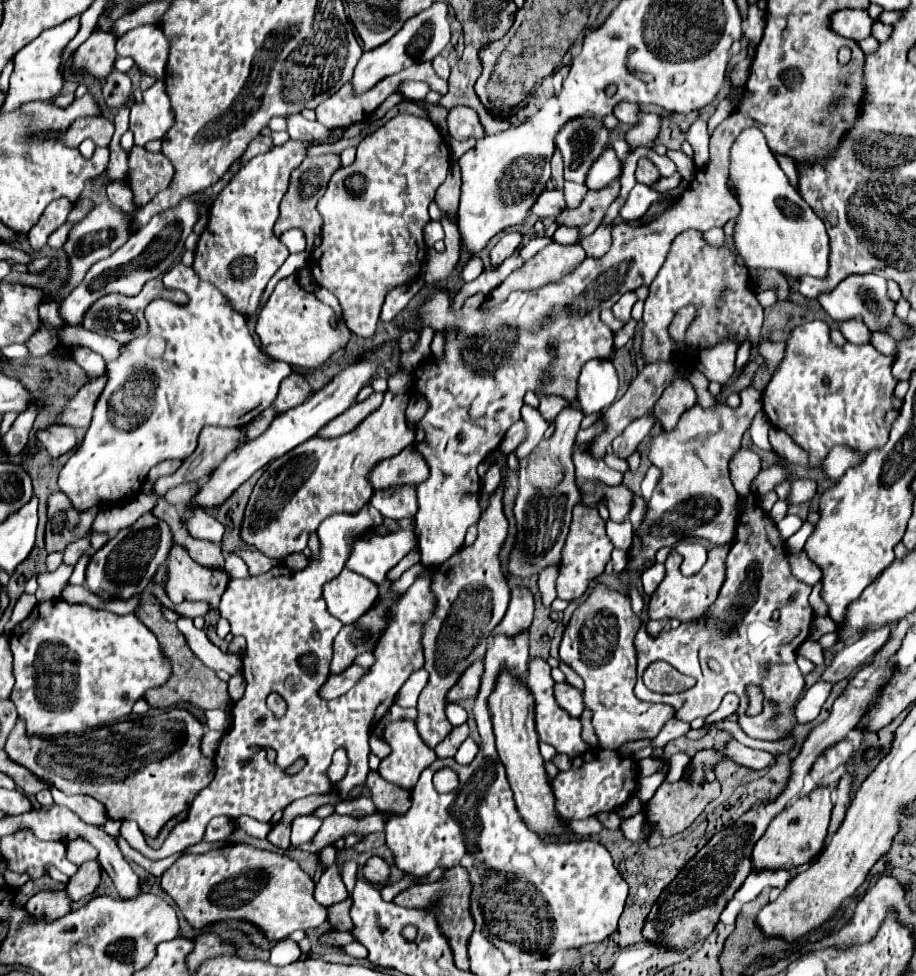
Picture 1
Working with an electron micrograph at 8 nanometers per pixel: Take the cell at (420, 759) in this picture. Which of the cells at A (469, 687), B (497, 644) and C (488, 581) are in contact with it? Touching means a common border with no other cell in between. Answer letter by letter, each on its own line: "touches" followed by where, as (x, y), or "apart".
A: apart
B: touches (420, 774)
C: touches (420, 736)

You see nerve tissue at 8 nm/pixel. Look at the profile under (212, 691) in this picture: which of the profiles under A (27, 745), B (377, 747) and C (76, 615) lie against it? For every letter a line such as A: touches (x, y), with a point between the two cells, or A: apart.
A: touches (172, 707)
B: apart
C: touches (161, 651)

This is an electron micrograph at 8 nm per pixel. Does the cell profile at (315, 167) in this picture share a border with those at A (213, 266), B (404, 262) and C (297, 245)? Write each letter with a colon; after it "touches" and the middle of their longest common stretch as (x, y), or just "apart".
A: touches (284, 194)
B: touches (319, 212)
C: touches (300, 230)

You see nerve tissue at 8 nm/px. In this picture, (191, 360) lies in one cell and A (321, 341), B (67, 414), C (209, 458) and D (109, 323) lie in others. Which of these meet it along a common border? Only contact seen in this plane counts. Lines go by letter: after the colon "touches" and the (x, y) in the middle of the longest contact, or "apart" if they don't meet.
A: touches (275, 360)
B: touches (96, 401)
C: touches (210, 425)
D: touches (145, 321)

